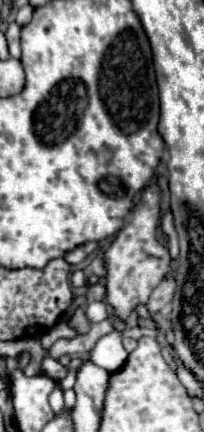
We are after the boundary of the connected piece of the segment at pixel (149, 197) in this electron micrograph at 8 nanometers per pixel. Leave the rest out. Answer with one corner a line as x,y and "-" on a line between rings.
149,184
141,200
137,202
135,210
131,212
125,228
117,234
117,238
111,242
107,252
103,254
103,264
107,270
105,276
105,290
107,290
107,302
113,308
113,314
123,322
131,312
137,310
137,306
145,304
149,294
155,290
155,286
171,274
171,258
169,250
157,240
157,228
161,222
161,190
157,184

